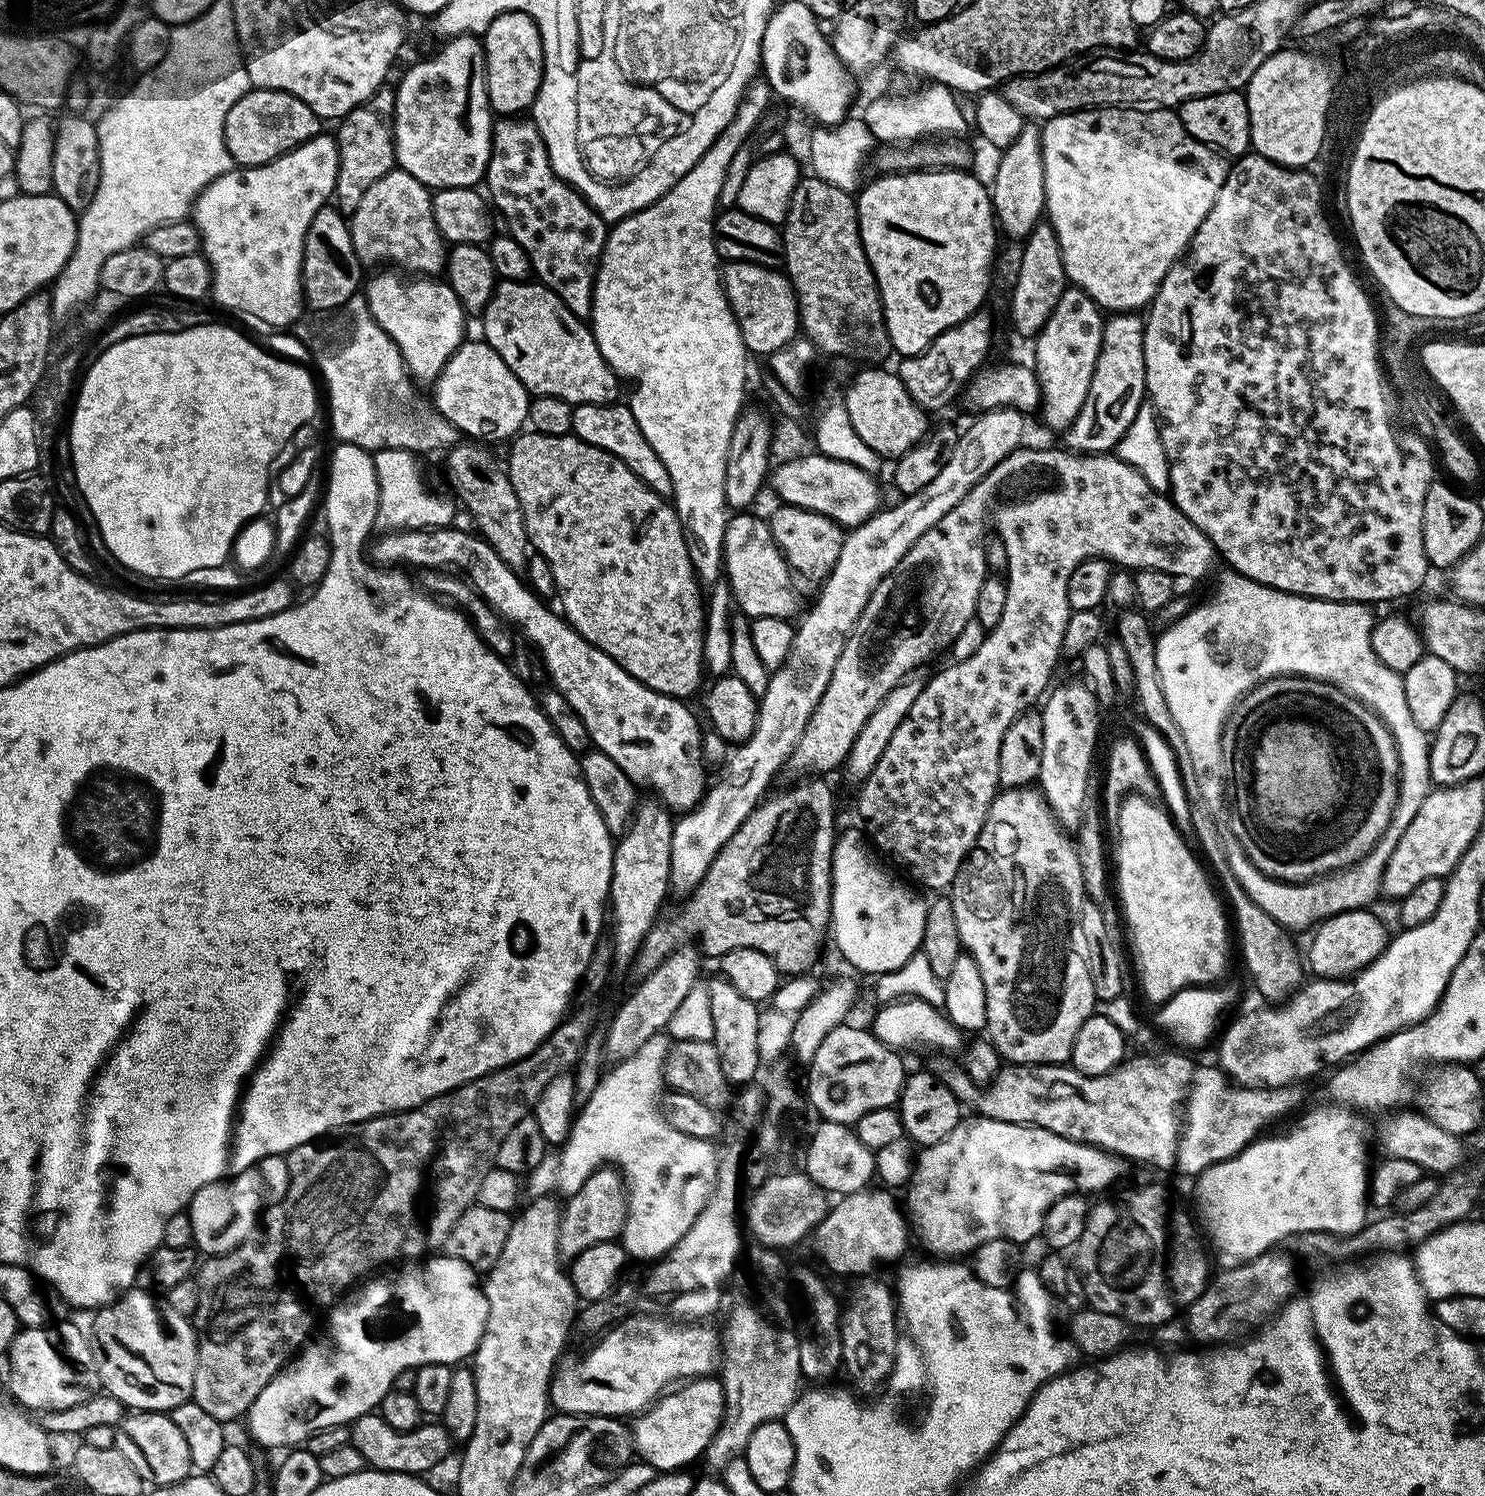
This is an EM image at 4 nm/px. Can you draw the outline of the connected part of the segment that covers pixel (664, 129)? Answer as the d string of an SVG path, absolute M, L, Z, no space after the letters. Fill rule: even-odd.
M605 48L591 60L582 62L576 68L575 85L578 86L575 133L581 145L601 137L635 134L648 120L654 120L654 126L664 140L686 134L692 125L692 115L672 106L654 86L631 81L612 48Z

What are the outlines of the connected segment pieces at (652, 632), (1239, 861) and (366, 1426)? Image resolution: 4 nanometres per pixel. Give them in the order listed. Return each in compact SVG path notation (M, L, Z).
M524 430L511 441L512 449L508 452L506 471L510 485L521 502L522 514L525 518L528 543L542 557L550 562L550 570L554 574L554 582L558 593L558 601L564 609L562 615L571 624L572 629L586 642L593 644L598 650L602 650L626 674L630 674L638 682L645 684L650 690L661 692L667 696L677 698L689 698L700 688L700 675L704 676L706 669L704 664L703 644L705 631L706 600L700 591L702 585L696 578L696 572L692 569L690 554L686 550L686 537L684 527L680 525L680 516L675 507L665 497L660 496L626 466L626 462L619 460L614 454L602 450L598 446L590 446L571 434L566 436L551 436L550 434L538 434L531 430Z
M1228 570L1225 573L1225 576L1217 582L1209 600L1188 609L1184 616L1167 625L1162 631L1164 633L1161 636L1159 634L1155 641L1157 673L1160 676L1162 692L1165 694L1166 704L1178 730L1186 740L1192 763L1191 771L1193 773L1225 771L1224 726L1228 723L1232 709L1250 689L1264 680L1274 679L1275 676L1307 676L1310 680L1325 680L1327 684L1347 692L1355 700L1372 709L1382 723L1391 730L1396 743L1396 753L1400 759L1400 788L1391 821L1371 851L1348 868L1303 882L1275 880L1272 876L1262 874L1262 870L1258 870L1258 866L1250 862L1246 850L1240 848L1240 843L1235 838L1220 840L1222 850L1225 852L1224 861L1230 866L1232 877L1239 882L1242 890L1246 890L1246 894L1254 903L1262 906L1262 910L1266 910L1266 914L1270 914L1270 918L1274 918L1274 922L1278 922L1285 930L1308 927L1311 929L1337 912L1365 909L1373 905L1376 896L1379 897L1386 864L1391 854L1394 854L1399 839L1413 822L1414 815L1418 814L1418 807L1422 806L1432 784L1429 778L1430 736L1420 729L1418 722L1414 722L1410 706L1406 706L1403 675L1390 670L1390 666L1383 664L1378 654L1374 654L1372 649L1374 615L1372 616L1373 609L1369 605L1295 596L1289 592L1279 592L1277 588L1267 588L1264 584L1254 582L1238 572Z
M375 1411L365 1412L350 1425L350 1443L362 1454L365 1465L378 1472L405 1472L407 1476L428 1474L452 1452L454 1441L440 1422L424 1422L419 1428L403 1432L386 1426L386 1422Z

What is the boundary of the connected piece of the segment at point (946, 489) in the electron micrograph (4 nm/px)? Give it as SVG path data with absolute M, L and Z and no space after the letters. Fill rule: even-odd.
M991 408L989 412L979 413L975 418L977 420L965 432L961 431L957 435L956 445L946 466L942 466L938 478L934 478L930 486L918 490L912 496L904 496L901 504L896 504L893 508L886 509L885 507L877 511L876 515L868 519L865 524L860 524L845 535L842 554L838 554L838 562L819 585L819 588L821 587L820 597L817 598L816 605L801 618L800 624L795 625L796 633L792 639L792 649L789 650L788 657L782 662L782 666L775 669L768 677L764 695L758 700L756 725L750 738L733 751L736 753L729 758L728 769L725 770L724 777L717 784L715 781L705 791L704 799L695 808L683 813L679 817L680 820L677 819L673 823L670 842L670 888L675 895L677 892L680 898L687 897L700 885L706 870L710 868L710 862L714 862L722 846L735 834L738 826L746 822L749 814L756 809L761 800L765 799L766 793L773 787L771 784L776 771L787 765L798 738L802 738L802 730L806 730L806 722L810 722L822 694L826 694L830 674L834 674L834 666L842 654L844 643L848 641L852 627L856 625L856 619L862 614L878 582L882 582L882 578L886 578L886 574L890 574L890 570L894 570L894 566L902 562L906 550L910 550L910 546L918 542L918 538L922 538L922 534L926 534L926 530L930 530L930 526L934 526L938 518L942 518L942 514L946 514L954 505L962 502L962 498L966 498L969 490L979 480L986 478L986 474L990 474L990 470L994 470L994 466L998 466L1002 458L1006 458L1025 443L1024 420L1026 416L1018 409Z

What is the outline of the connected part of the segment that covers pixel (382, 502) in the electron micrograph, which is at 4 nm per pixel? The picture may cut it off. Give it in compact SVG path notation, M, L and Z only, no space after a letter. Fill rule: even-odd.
M384 448L373 455L374 474L378 474L378 514L374 524L385 532L422 532L433 528L446 528L453 523L457 505L451 499L428 489L420 473L421 462L414 452L406 449Z

